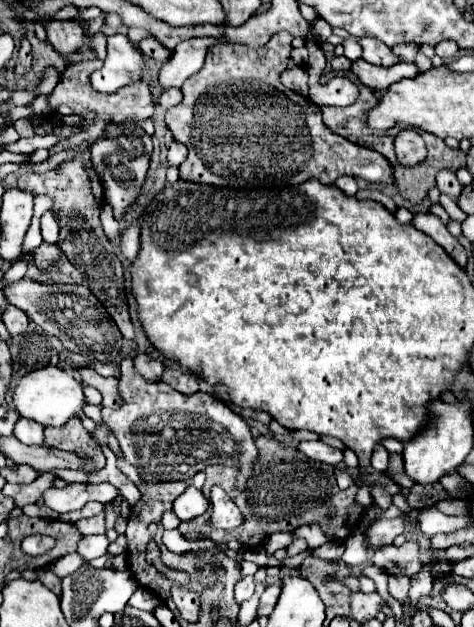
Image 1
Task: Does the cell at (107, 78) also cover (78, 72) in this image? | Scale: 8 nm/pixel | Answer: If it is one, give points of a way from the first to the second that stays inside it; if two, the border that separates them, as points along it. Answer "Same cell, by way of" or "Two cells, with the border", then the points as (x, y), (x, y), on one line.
Two cells, with the border (104, 61), (103, 67), (91, 74), (91, 86), (97, 92), (102, 92), (104, 97), (143, 79)

